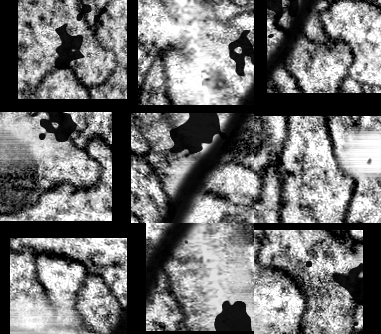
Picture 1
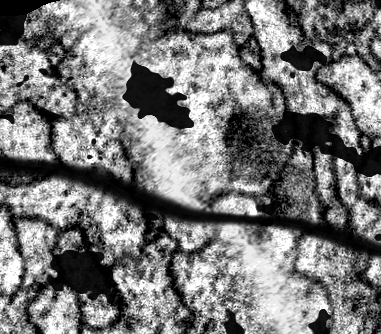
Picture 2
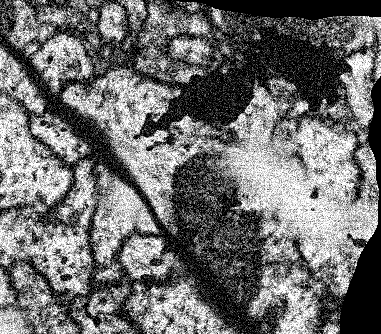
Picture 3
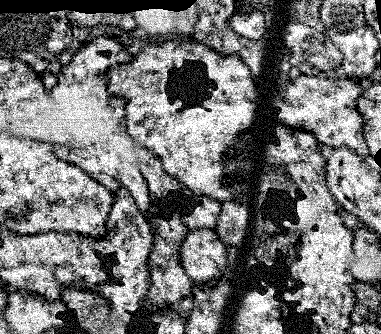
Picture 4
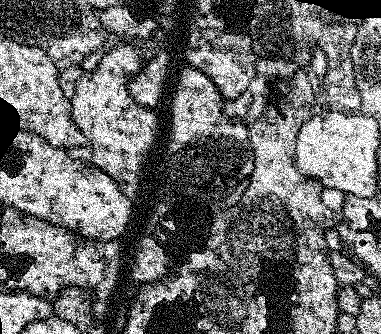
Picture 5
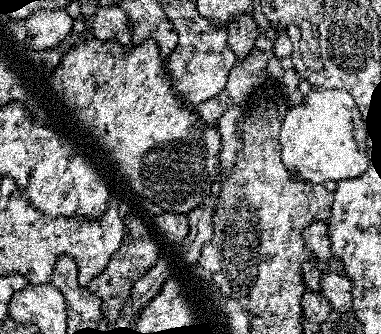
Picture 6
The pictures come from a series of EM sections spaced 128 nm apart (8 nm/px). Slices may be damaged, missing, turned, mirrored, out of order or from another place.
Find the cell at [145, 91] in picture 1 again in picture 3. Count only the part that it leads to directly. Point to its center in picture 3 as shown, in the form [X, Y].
[113, 222]

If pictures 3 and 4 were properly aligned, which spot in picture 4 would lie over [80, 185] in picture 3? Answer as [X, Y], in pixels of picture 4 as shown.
[119, 191]

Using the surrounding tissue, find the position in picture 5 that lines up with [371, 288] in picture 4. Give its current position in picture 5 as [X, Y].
[367, 327]

